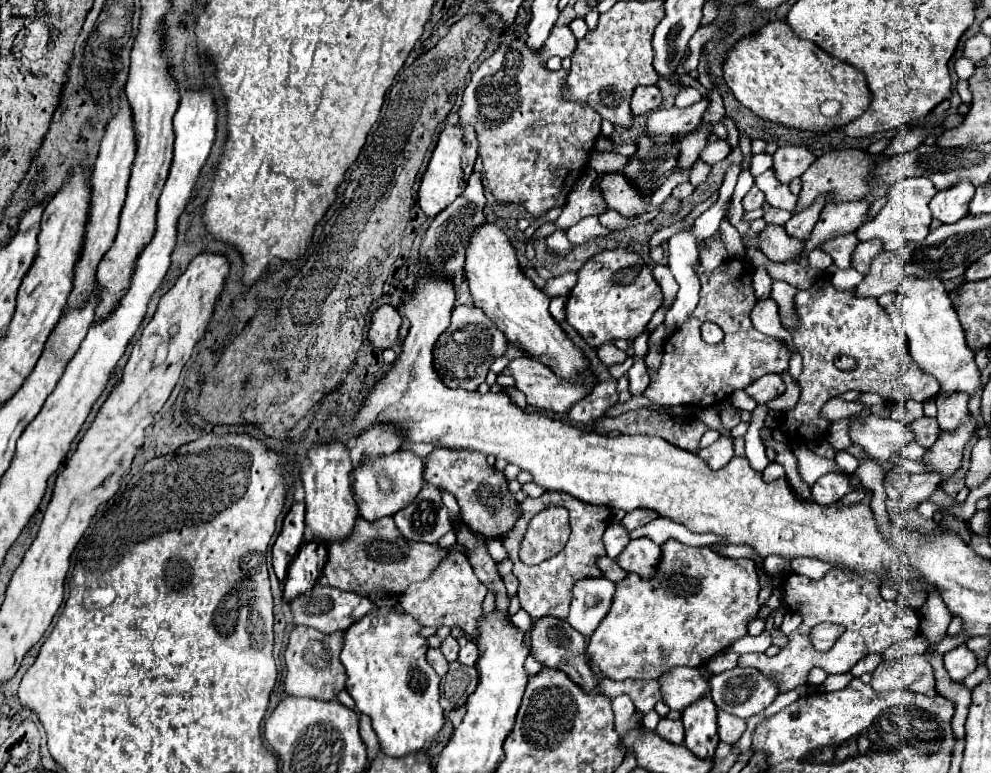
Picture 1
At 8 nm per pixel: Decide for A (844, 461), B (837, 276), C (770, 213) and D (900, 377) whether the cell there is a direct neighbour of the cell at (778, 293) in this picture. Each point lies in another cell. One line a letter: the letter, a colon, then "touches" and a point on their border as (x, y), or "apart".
A: apart
B: apart
C: apart
D: touches (793, 310)

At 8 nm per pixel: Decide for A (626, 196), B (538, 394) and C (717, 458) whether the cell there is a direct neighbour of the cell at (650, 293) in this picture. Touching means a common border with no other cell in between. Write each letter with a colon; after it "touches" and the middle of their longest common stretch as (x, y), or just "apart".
A: apart
B: apart
C: apart

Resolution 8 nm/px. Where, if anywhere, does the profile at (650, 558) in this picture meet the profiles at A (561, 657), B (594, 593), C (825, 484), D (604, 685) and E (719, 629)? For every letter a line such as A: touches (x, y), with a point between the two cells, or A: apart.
A: apart
B: apart
C: apart
D: apart
E: touches (654, 568)

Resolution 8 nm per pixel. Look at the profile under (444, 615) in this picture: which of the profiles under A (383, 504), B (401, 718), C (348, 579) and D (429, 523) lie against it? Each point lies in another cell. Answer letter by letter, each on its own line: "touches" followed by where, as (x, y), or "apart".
A: apart
B: touches (413, 617)
C: touches (434, 570)
D: apart

